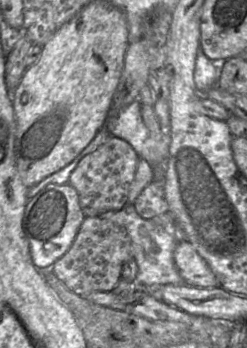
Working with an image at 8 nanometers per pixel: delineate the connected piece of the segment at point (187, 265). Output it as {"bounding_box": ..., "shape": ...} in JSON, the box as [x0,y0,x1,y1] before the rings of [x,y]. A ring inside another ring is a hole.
{"bounding_box":[174,241,219,289],"shape":[[[188,241],[176,245],[174,262],[185,285],[204,289],[219,286],[215,274]]]}

